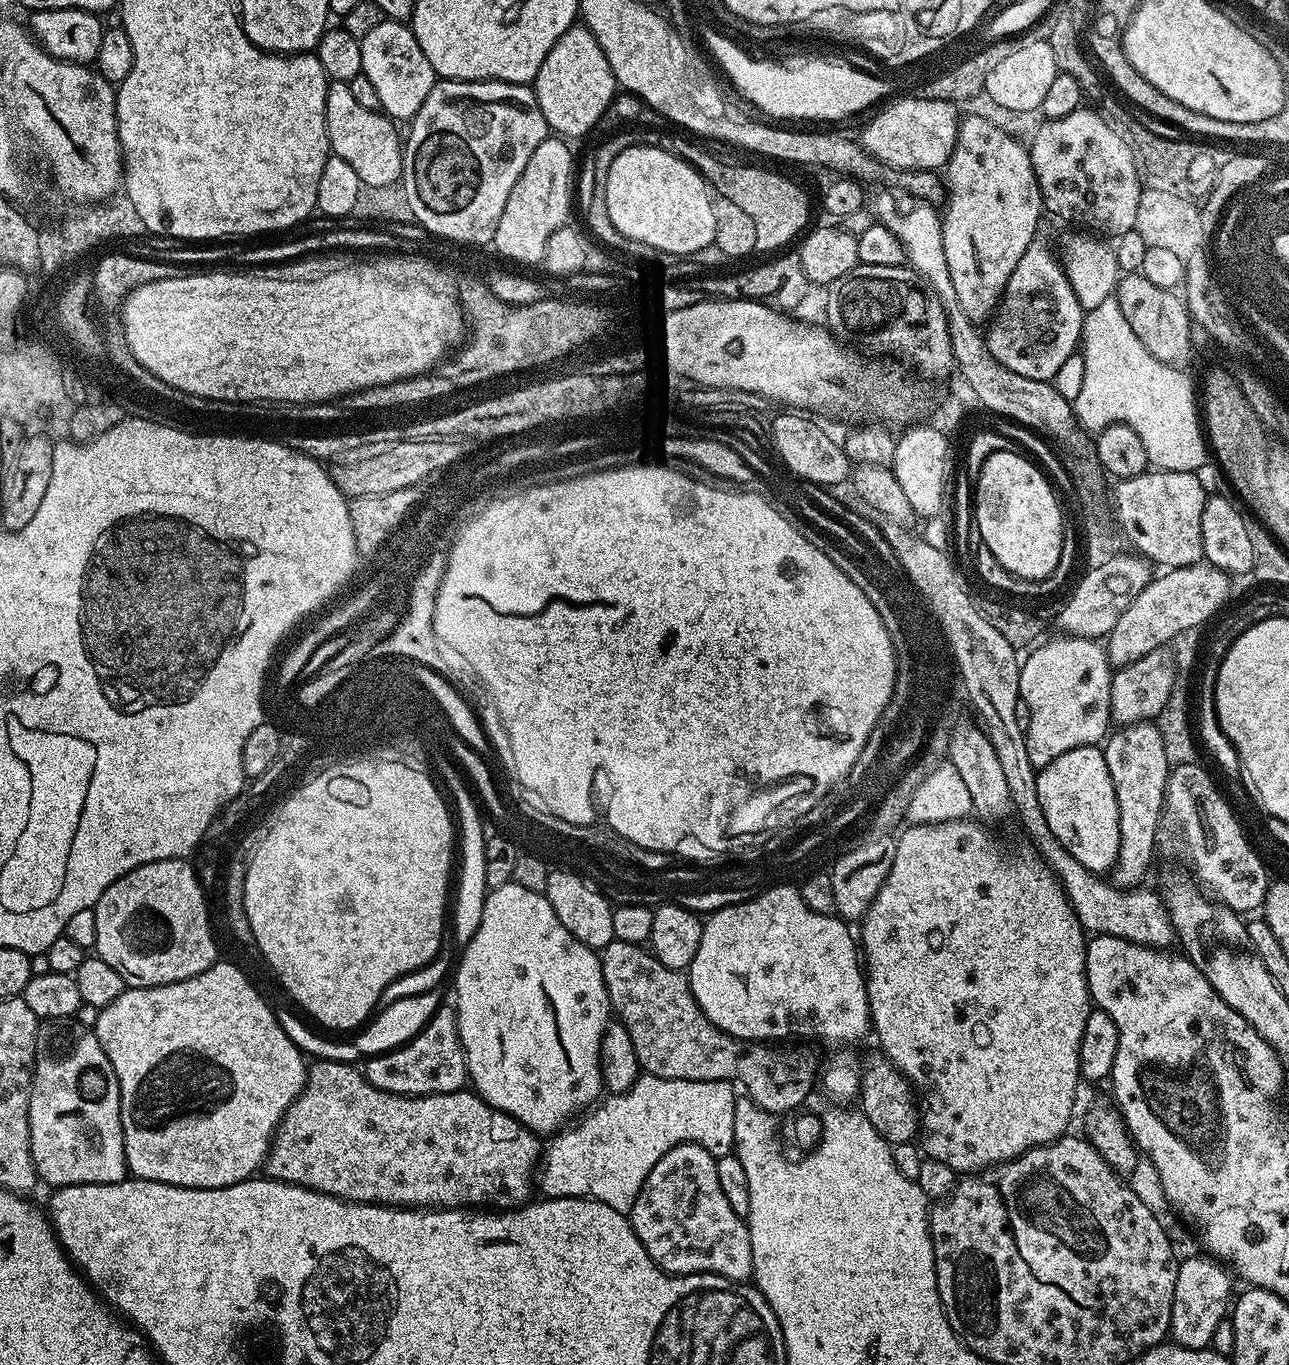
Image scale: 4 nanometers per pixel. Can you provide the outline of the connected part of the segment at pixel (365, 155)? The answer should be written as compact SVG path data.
M329 83L326 90L326 130L328 131L328 147L331 155L350 162L350 167L358 173L361 185L370 187L390 186L401 179L404 171L402 155L402 132L397 121L385 116L383 111L366 110L352 97L347 84Z

